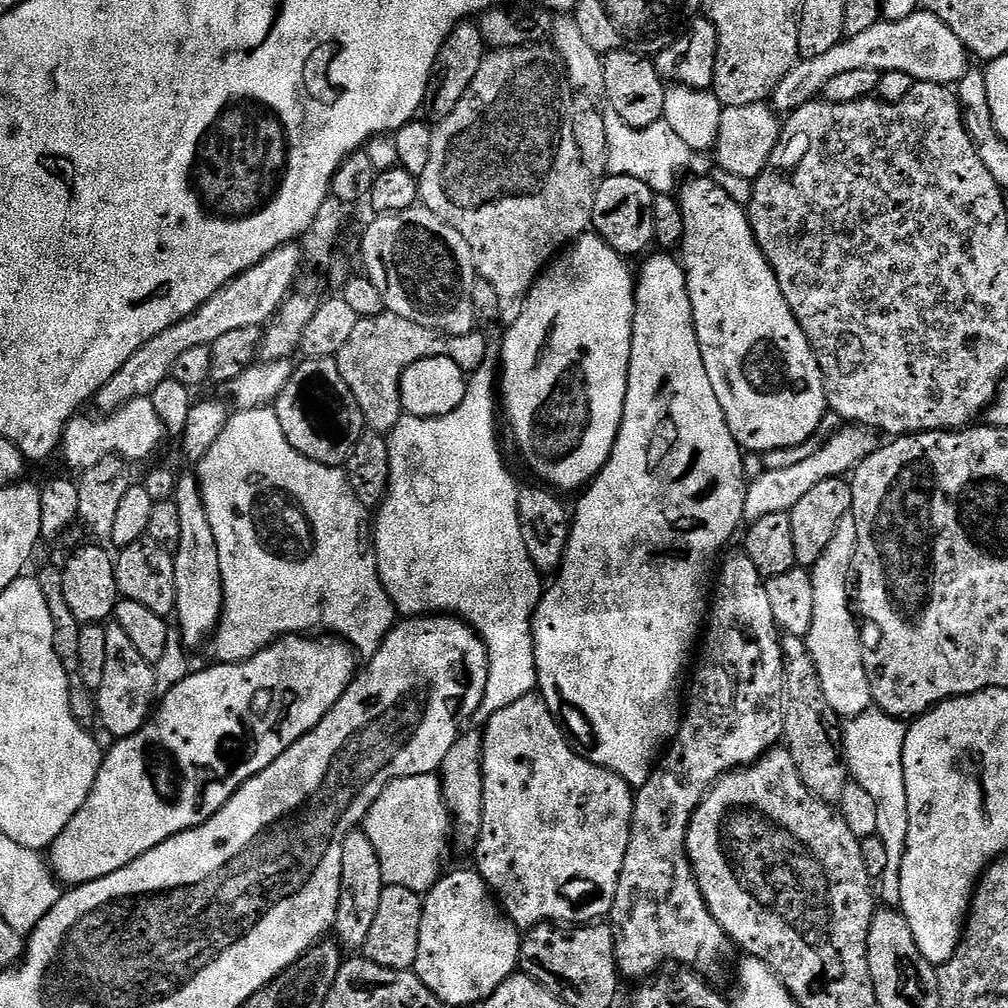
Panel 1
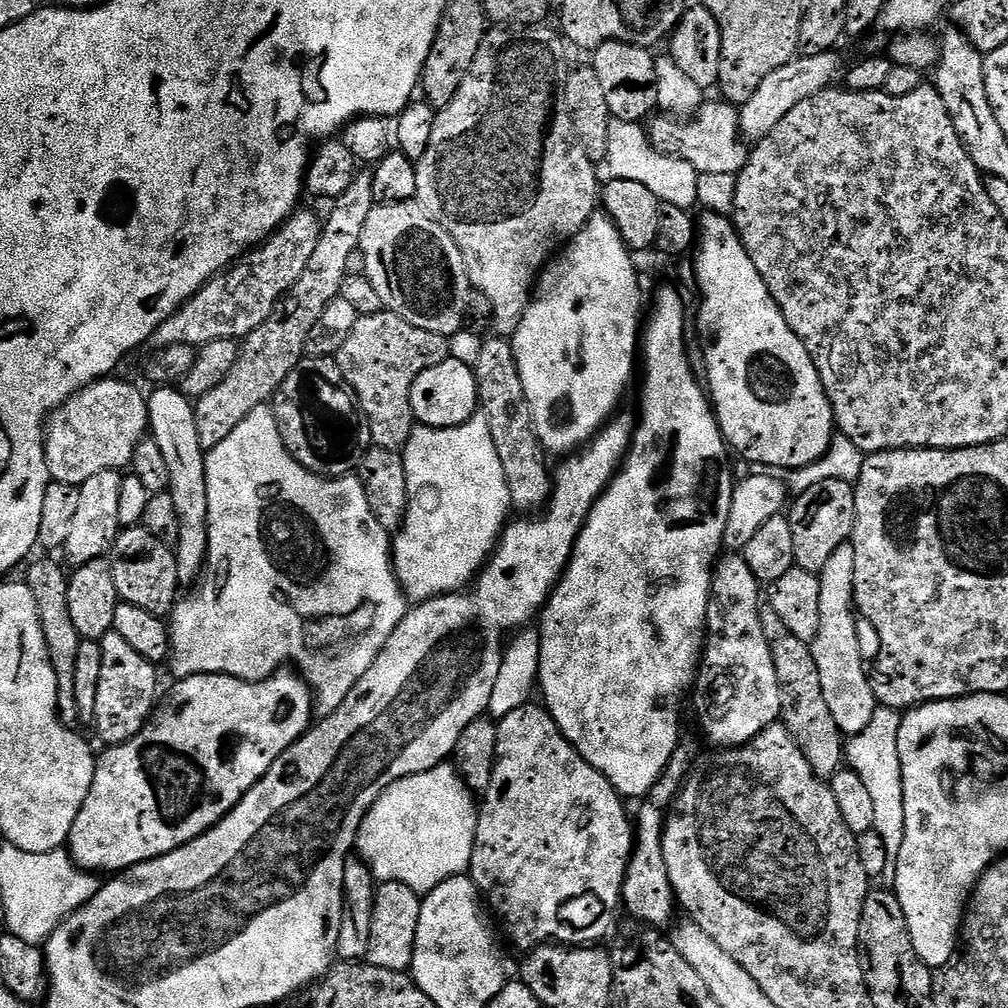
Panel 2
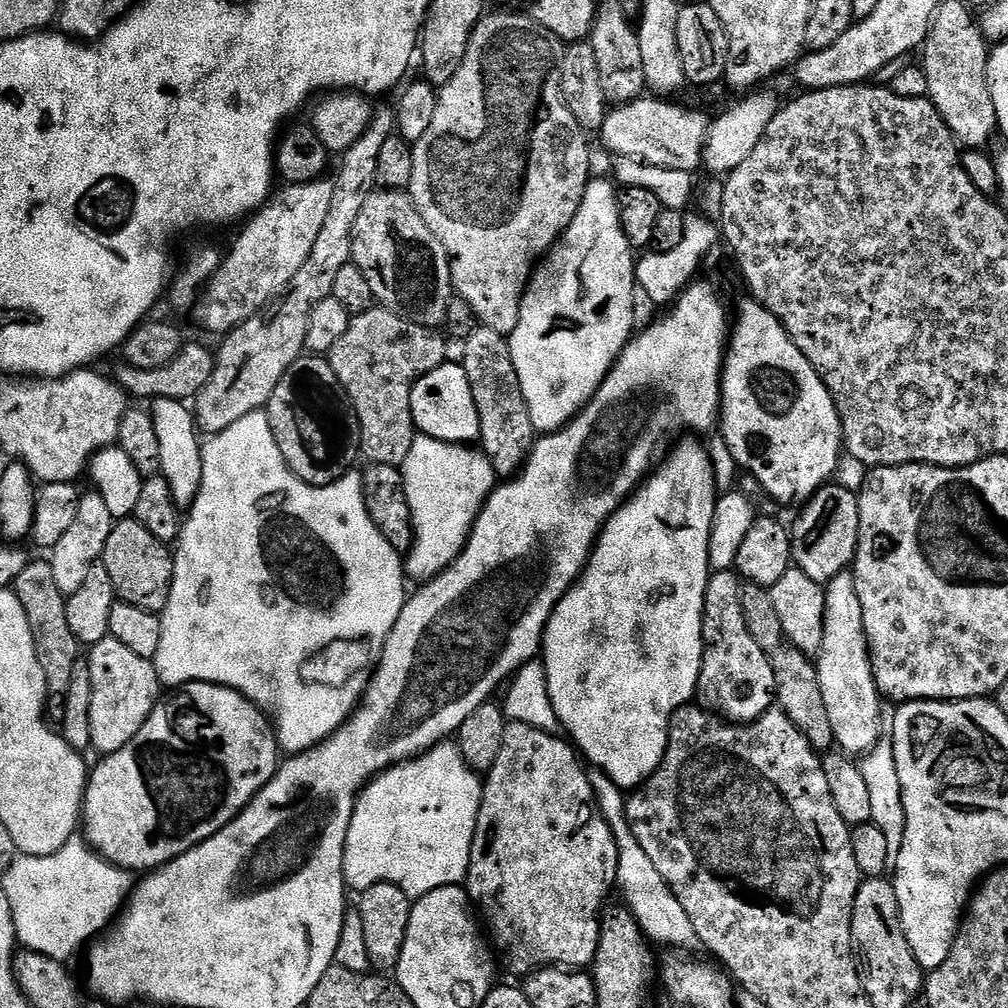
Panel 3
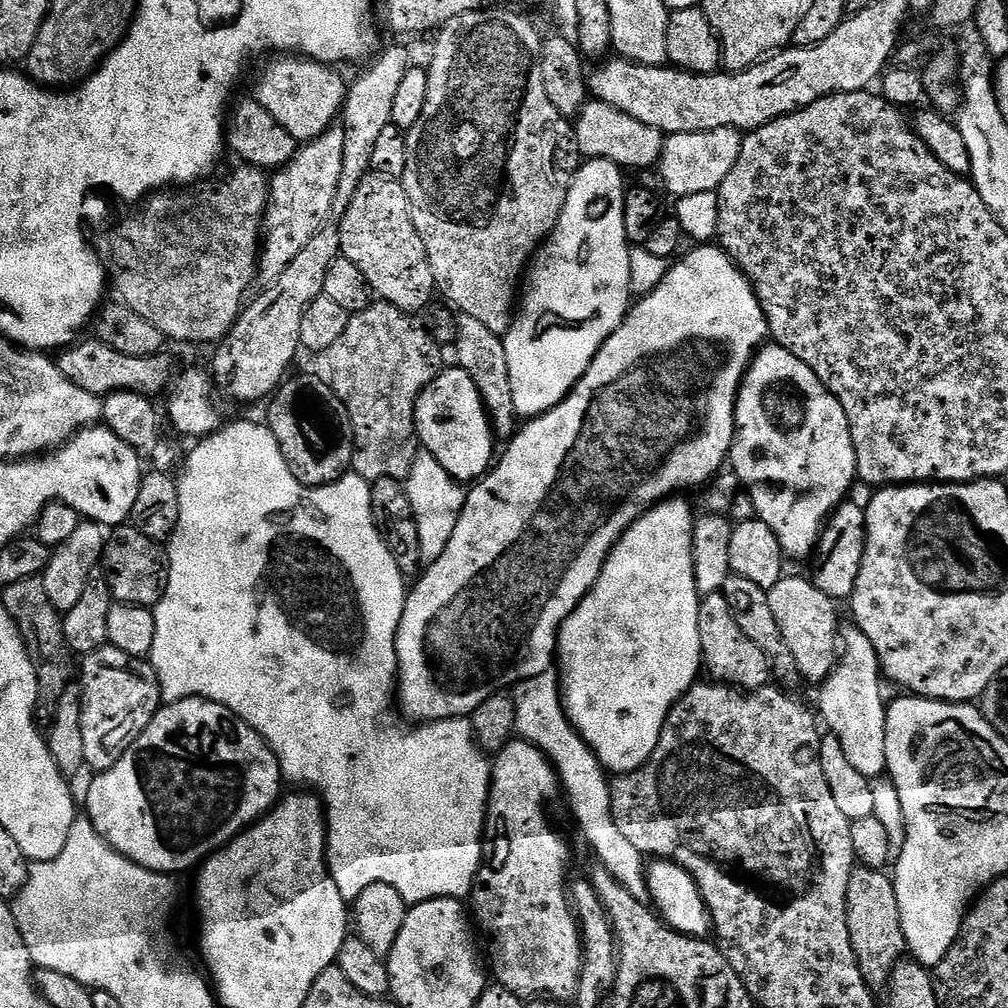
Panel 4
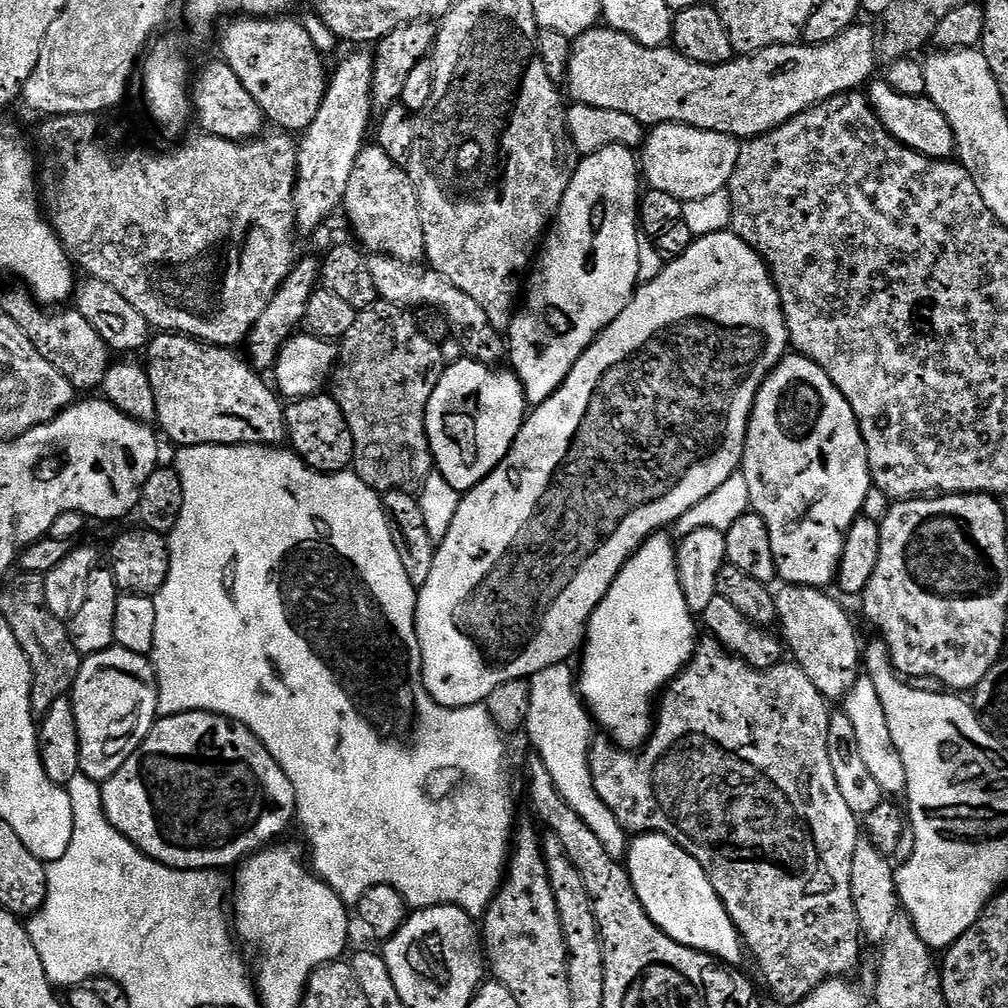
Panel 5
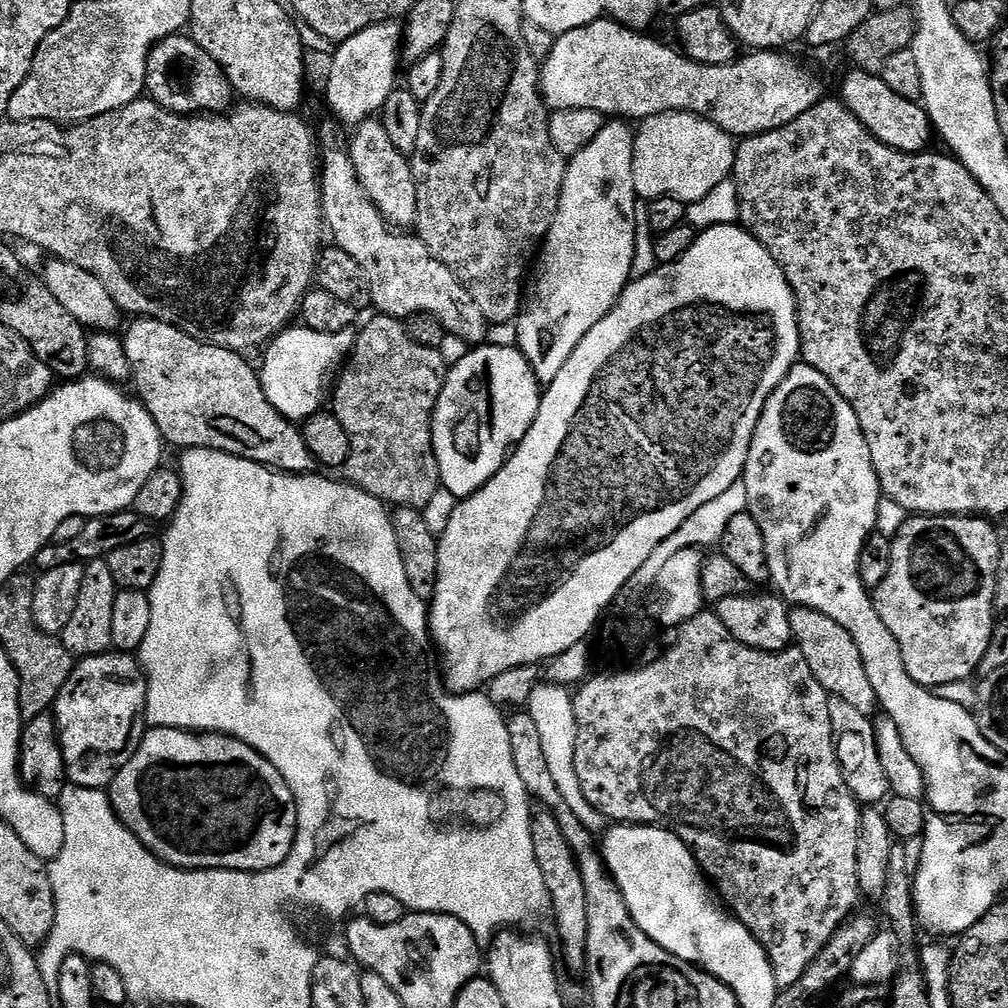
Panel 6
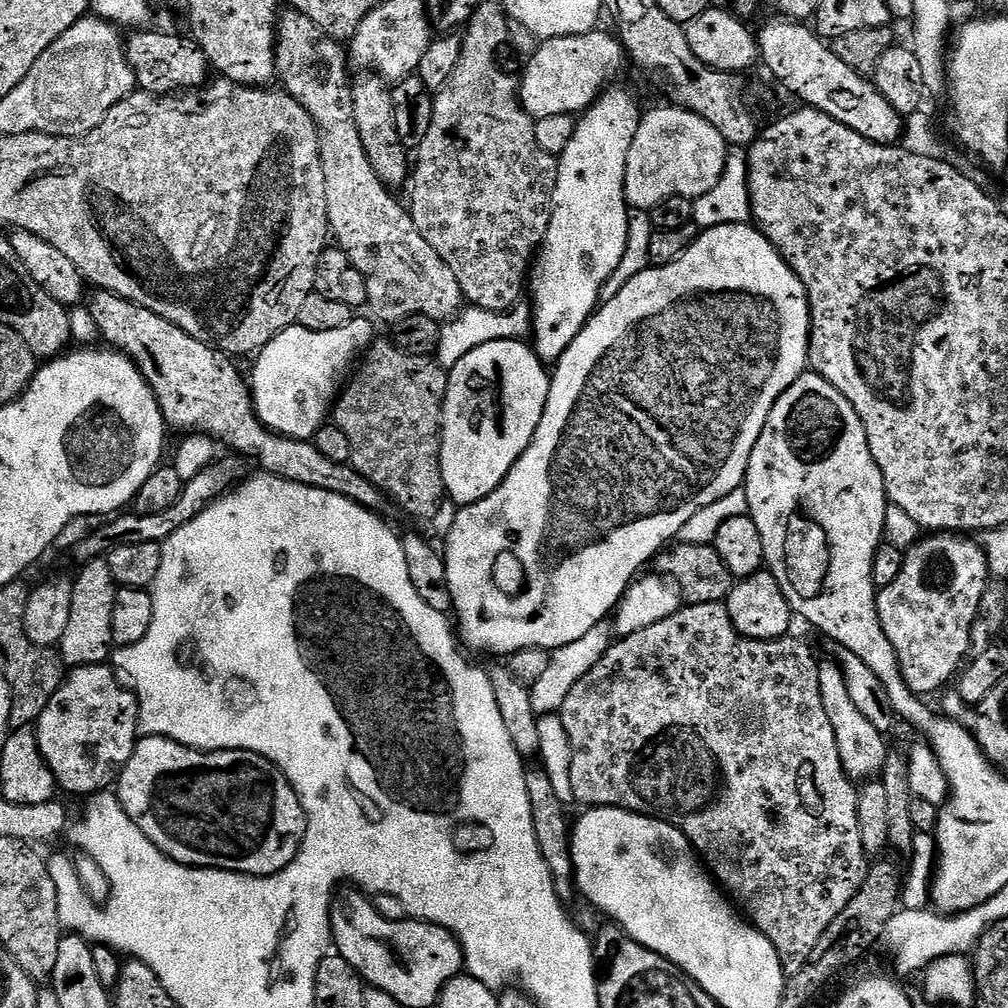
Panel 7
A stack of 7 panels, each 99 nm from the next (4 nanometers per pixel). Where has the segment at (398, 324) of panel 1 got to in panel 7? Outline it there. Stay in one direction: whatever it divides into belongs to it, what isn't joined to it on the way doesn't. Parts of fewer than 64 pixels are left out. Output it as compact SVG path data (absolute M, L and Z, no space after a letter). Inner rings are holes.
M377 338L373 340L367 352L364 353L362 363L355 369L350 383L341 391L334 405L334 422L342 429L346 434L346 439L350 442L352 467L358 470L358 474L362 474L362 478L370 478L370 482L374 482L374 486L378 486L391 503L393 500L402 511L409 512L414 519L424 520L424 522L430 522L434 518L434 514L438 514L438 506L442 506L442 502L446 498L442 466L440 465L440 423L444 417L444 399L447 389L448 372L441 368L433 357L406 354L398 345L393 344L391 339Z

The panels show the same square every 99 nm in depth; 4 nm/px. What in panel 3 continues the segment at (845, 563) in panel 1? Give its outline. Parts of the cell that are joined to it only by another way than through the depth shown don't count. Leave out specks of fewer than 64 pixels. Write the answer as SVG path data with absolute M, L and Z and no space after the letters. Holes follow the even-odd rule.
M851 571L839 572L826 585L824 593L826 610L824 611L824 638L820 647L820 655L815 657L818 682L822 686L822 699L826 701L826 714L830 714L830 726L834 730L836 744L845 753L867 754L879 745L882 739L880 733L880 704L882 697L876 688L876 675L872 672L872 654L868 650L868 635L864 633L862 622L862 602L858 602L858 586L856 577Z

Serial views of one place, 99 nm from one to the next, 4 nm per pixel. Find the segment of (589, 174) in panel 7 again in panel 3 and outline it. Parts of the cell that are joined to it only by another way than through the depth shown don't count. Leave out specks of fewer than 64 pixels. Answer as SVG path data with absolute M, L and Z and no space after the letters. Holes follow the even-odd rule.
M589 179L586 186L586 194L582 198L582 206L578 206L578 214L574 214L574 222L560 235L555 246L551 248L547 256L536 265L532 279L528 282L528 289L524 291L522 298L522 310L518 314L518 326L514 326L512 335L508 337L510 346L510 358L514 358L514 370L518 374L518 382L522 386L522 394L526 398L526 406L530 410L530 422L534 422L537 433L547 434L558 432L568 425L592 401L592 395L599 390L600 384L608 377L608 371L616 365L622 349L628 345L628 341L634 335L632 327L636 324L636 296L638 297L638 285L636 283L636 260L634 249L628 243L626 234L622 230L620 221L620 197L618 188L611 179Z

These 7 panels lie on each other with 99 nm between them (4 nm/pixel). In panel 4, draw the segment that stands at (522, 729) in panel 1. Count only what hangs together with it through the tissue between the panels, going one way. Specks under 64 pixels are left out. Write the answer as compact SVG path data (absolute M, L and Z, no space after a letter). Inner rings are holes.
M513 738L501 752L495 753L492 795L488 799L486 851L480 873L476 876L476 884L470 893L470 908L479 931L483 935L485 932L492 943L490 972L495 983L521 998L540 996L545 992L548 996L571 1001L580 988L585 945L582 943L582 929L577 913L570 899L568 844L552 829L548 812L544 809L548 799L556 791L561 791L561 788L562 780L556 765L547 753L531 741Z

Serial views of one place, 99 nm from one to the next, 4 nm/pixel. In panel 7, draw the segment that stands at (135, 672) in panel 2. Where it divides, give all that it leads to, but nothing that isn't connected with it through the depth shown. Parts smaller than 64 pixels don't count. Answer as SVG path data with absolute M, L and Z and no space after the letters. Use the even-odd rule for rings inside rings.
M107 663L71 669L54 698L50 698L50 706L42 710L34 725L42 758L46 758L59 791L73 792L76 796L84 796L83 798L105 791L119 777L121 768L134 754L138 739L136 723L139 717L140 700L136 693L122 683L121 677Z

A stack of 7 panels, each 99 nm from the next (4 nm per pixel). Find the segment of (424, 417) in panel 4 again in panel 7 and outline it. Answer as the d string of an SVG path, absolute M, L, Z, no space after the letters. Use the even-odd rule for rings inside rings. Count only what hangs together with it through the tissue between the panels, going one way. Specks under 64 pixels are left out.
M523 339L486 342L486 346L478 346L478 350L470 350L470 354L466 354L466 358L459 360L448 372L444 417L440 423L440 465L442 466L442 478L444 479L447 499L457 506L478 502L482 498L486 498L486 494L495 490L504 481L506 474L514 466L514 462L518 462L518 458L530 446L530 442L534 438L534 430L538 430L538 422L542 422L542 414L546 410L546 402L548 401L548 391L552 385L550 372L549 369L544 369L547 368L545 361L541 360L529 345L527 348L524 343Z

